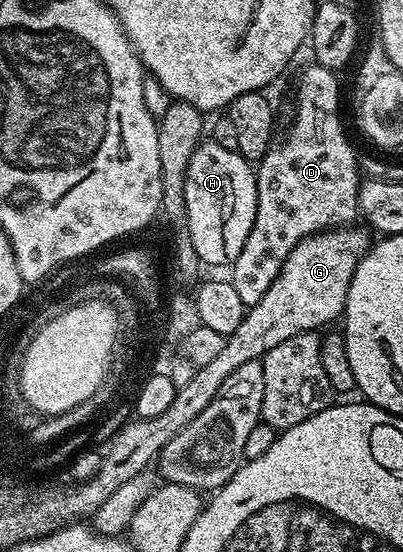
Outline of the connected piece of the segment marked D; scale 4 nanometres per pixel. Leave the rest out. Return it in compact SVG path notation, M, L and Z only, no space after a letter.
M310 66L297 79L293 120L285 140L274 142L255 167L255 221L243 245L243 253L231 264L231 282L246 308L256 305L263 293L271 289L299 241L320 231L348 227L359 215L357 191L363 179L359 174L359 155L353 152L341 120L339 75L329 68Z

